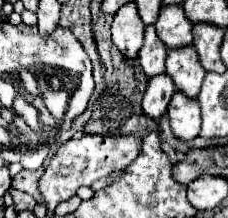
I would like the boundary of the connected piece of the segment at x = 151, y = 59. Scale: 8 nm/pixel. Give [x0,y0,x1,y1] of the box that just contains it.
[139,26,167,78]

